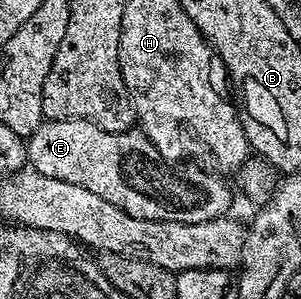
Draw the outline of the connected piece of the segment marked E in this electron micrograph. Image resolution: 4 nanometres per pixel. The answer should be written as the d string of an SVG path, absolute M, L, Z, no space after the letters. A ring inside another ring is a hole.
M46 120L26 140L26 158L33 171L84 186L132 218L191 224L215 220L231 211L230 188L221 175L190 164L194 162L162 159L140 130L109 132L87 120Z

